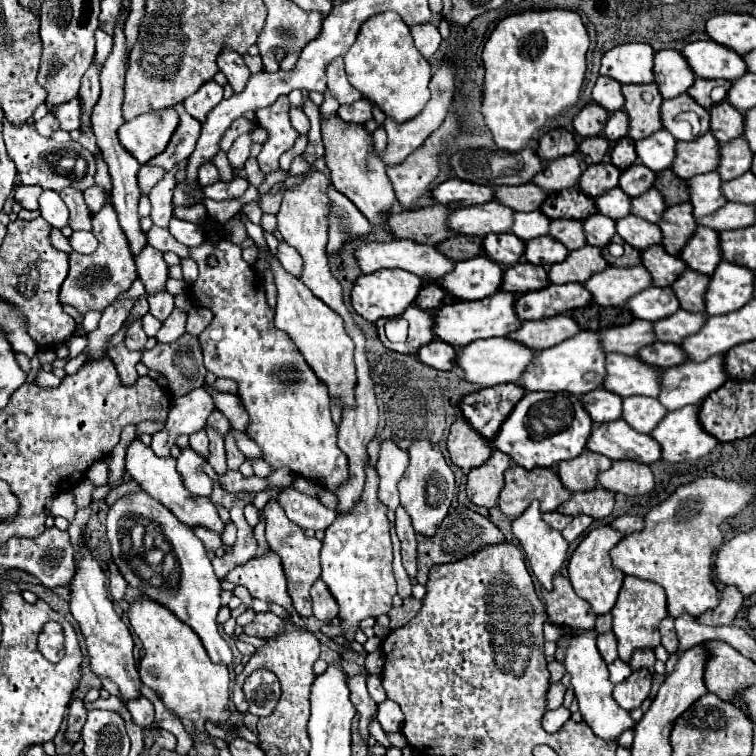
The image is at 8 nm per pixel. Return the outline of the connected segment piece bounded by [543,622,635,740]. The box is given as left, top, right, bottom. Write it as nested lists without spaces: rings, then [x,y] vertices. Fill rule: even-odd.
[[[545,622],[543,626],[543,634],[545,640],[565,640],[567,648],[565,648],[565,668],[571,674],[571,686],[575,690],[575,696],[579,700],[579,712],[583,714],[583,720],[593,728],[593,732],[599,738],[605,740],[617,740],[619,734],[627,728],[633,728],[635,722],[631,720],[629,712],[623,710],[621,706],[617,706],[617,702],[613,700],[611,692],[613,692],[613,684],[609,682],[609,672],[607,672],[607,664],[601,658],[599,650],[597,650],[597,632],[591,630],[573,630],[569,634],[569,630],[565,630],[563,626]]]

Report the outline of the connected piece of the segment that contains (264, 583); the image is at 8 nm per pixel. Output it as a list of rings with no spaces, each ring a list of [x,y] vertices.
[[[267,550],[263,556],[255,556],[249,562],[237,566],[233,572],[227,574],[227,580],[239,586],[245,586],[255,598],[261,598],[265,602],[271,600],[283,606],[297,626],[306,627],[303,618],[296,610],[293,610],[291,598],[287,594],[283,566],[275,552]]]

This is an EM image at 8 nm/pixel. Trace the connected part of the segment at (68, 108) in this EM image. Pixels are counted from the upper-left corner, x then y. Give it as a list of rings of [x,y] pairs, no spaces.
[[[73,100],[73,102],[65,102],[61,104],[57,110],[53,110],[53,114],[57,116],[59,124],[61,124],[61,130],[79,130],[79,100]]]

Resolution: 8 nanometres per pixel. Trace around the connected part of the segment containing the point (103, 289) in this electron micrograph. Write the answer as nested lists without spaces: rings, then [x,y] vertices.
[[[95,154],[95,160],[97,160],[97,174],[95,174],[95,184],[101,186],[107,194],[107,202],[105,206],[93,214],[93,236],[99,240],[99,246],[93,254],[77,254],[77,252],[71,252],[69,254],[69,274],[61,286],[61,292],[59,292],[59,300],[61,302],[67,302],[71,304],[81,316],[89,310],[95,310],[95,312],[101,312],[105,310],[105,306],[109,306],[109,302],[113,302],[119,294],[127,292],[129,286],[133,284],[133,280],[137,278],[137,270],[135,270],[135,258],[133,258],[133,252],[129,248],[129,240],[125,236],[125,232],[121,230],[119,226],[119,218],[117,218],[117,212],[111,204],[111,178],[109,178],[109,172],[107,172],[107,164],[97,158]]]

